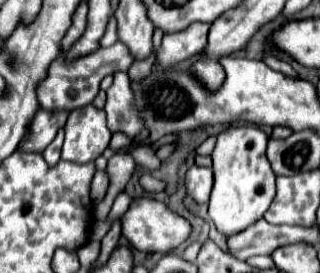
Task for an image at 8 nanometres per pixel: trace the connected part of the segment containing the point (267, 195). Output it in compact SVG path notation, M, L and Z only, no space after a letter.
M229 127L217 135L217 145L211 155L215 185L213 185L211 201L209 201L209 219L215 223L215 227L225 237L239 233L245 227L253 225L257 219L261 219L275 197L275 173L271 169L271 163L267 161L267 155L265 155L267 141L269 141L269 137L259 127Z

